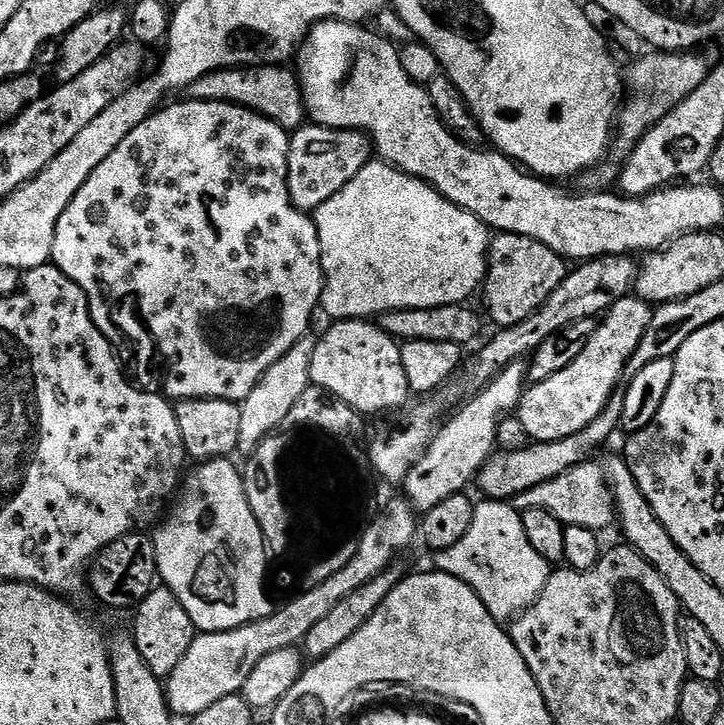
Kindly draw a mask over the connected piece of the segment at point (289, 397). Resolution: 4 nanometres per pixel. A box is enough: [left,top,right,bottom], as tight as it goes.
[238,338,313,457]

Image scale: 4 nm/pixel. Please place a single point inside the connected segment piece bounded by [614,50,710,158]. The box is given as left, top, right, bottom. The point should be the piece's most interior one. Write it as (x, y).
(659, 82)

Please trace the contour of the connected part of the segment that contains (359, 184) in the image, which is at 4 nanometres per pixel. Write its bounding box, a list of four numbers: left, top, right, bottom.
[314,158,490,321]

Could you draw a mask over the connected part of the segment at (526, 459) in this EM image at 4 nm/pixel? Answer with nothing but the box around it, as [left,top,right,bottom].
[478,390,624,501]

